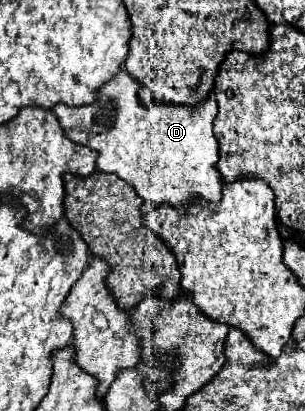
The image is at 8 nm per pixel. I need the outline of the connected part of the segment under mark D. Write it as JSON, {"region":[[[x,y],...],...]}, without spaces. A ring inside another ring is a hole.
{"region":[[[121,69],[99,91],[101,97],[97,103],[83,107],[55,105],[53,113],[71,141],[99,153],[97,169],[101,173],[115,173],[135,189],[143,199],[143,213],[171,205],[185,215],[197,199],[217,203],[223,183],[215,167],[219,161],[219,147],[213,135],[213,119],[217,115],[215,99],[203,101],[197,109],[167,103],[145,107],[139,89],[141,85]]]}

